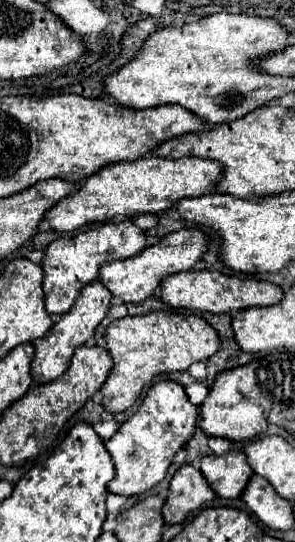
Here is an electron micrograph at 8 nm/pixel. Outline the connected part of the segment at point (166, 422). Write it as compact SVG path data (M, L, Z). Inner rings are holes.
M156 382L148 390L136 414L130 416L106 442L106 448L116 468L116 476L108 482L108 490L122 496L136 496L156 486L166 476L172 456L192 438L196 420L198 408L188 400L184 388L178 382Z

